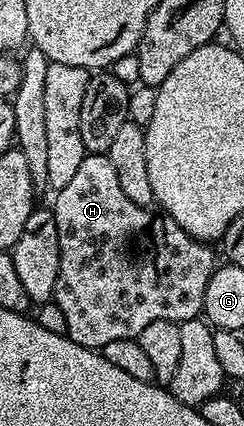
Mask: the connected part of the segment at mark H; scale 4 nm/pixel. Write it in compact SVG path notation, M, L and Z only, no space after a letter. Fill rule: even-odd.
M85 154L82 165L78 165L78 170L74 172L74 178L65 185L61 191L55 192L56 207L51 208L52 216L58 229L58 253L60 254L60 268L58 269L58 281L54 285L52 299L62 309L63 316L66 317L66 329L68 338L73 339L78 345L91 347L93 349L103 349L110 345L110 341L122 341L123 339L134 339L154 321L174 321L181 324L185 319L197 318L204 310L204 298L206 297L206 285L210 285L212 272L218 266L216 260L217 252L211 251L207 242L194 239L187 235L172 219L163 214L155 213L151 215L148 207L140 207L126 193L122 193L122 185L118 185L118 173L114 173L114 165L110 165L107 155Z

